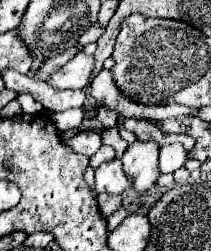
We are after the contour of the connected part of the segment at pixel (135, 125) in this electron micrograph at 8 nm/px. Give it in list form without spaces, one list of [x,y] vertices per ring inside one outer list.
[[[125,119],[125,129],[133,131],[137,135],[137,139],[147,139],[147,141],[157,141],[159,145],[167,145],[167,143],[183,143],[185,151],[191,153],[191,149],[195,147],[195,139],[191,139],[189,135],[183,133],[165,133],[161,131],[161,127],[157,125],[157,121],[139,121],[139,119]]]

